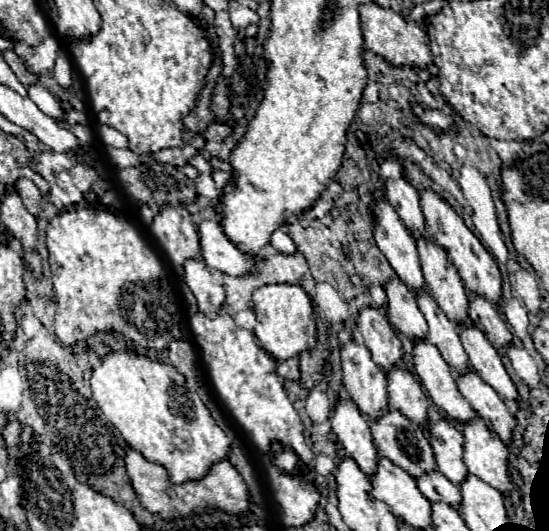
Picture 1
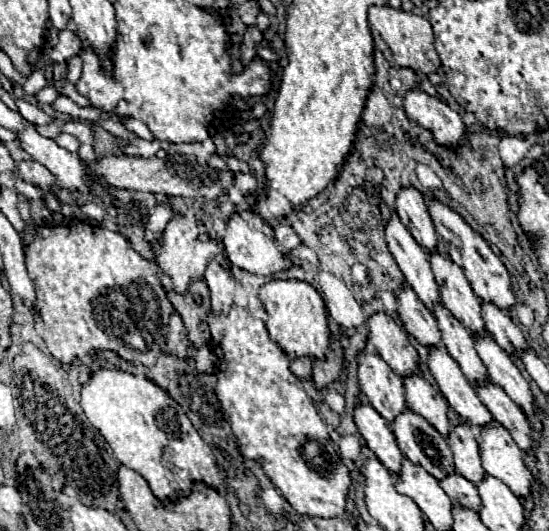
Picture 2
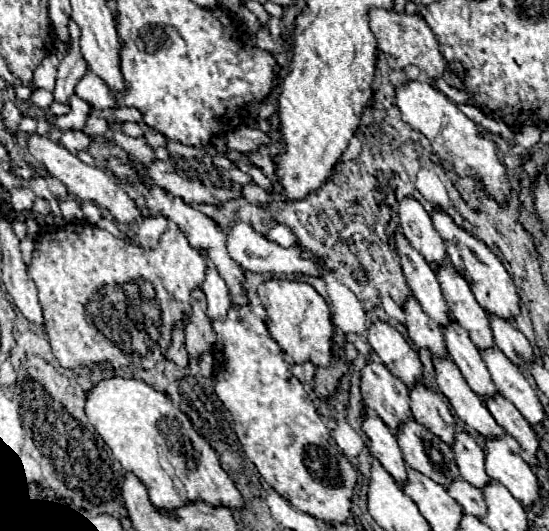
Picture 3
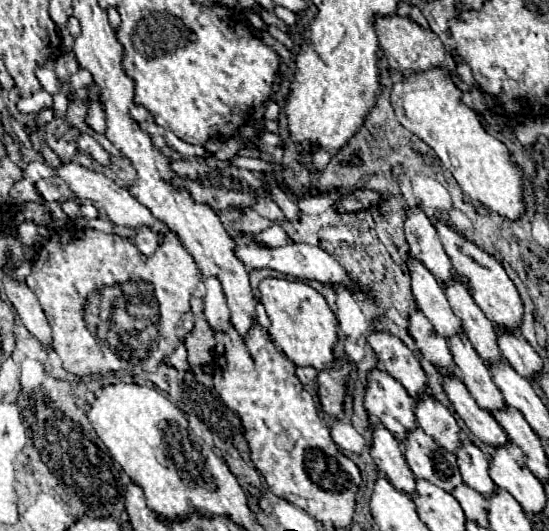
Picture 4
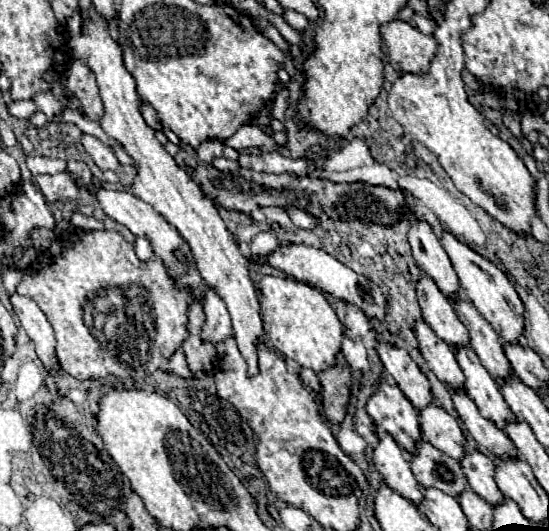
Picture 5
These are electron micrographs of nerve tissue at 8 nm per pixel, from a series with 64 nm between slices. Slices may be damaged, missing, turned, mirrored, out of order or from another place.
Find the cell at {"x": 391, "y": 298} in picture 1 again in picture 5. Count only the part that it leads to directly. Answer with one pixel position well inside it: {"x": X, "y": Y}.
{"x": 439, "y": 354}

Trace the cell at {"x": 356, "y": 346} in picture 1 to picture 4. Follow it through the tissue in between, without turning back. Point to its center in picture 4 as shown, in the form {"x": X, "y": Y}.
{"x": 385, "y": 397}

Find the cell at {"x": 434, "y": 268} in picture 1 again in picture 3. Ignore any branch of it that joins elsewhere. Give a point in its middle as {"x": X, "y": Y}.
{"x": 464, "y": 309}

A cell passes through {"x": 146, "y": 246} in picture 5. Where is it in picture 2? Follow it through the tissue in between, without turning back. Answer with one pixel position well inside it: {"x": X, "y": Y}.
{"x": 164, "y": 213}

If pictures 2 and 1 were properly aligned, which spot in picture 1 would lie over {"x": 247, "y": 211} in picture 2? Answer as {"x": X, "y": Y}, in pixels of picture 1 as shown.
{"x": 230, "y": 218}

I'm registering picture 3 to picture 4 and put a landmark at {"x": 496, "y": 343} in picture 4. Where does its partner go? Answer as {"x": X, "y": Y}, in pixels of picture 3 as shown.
{"x": 496, "y": 343}

